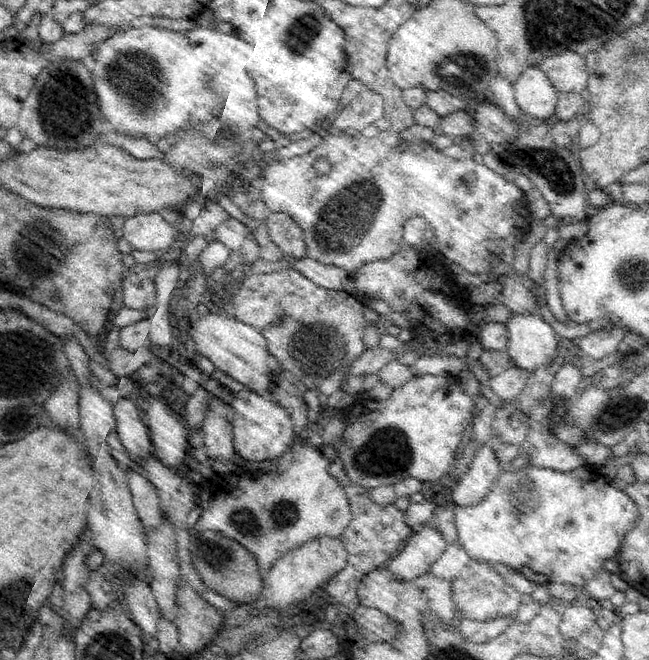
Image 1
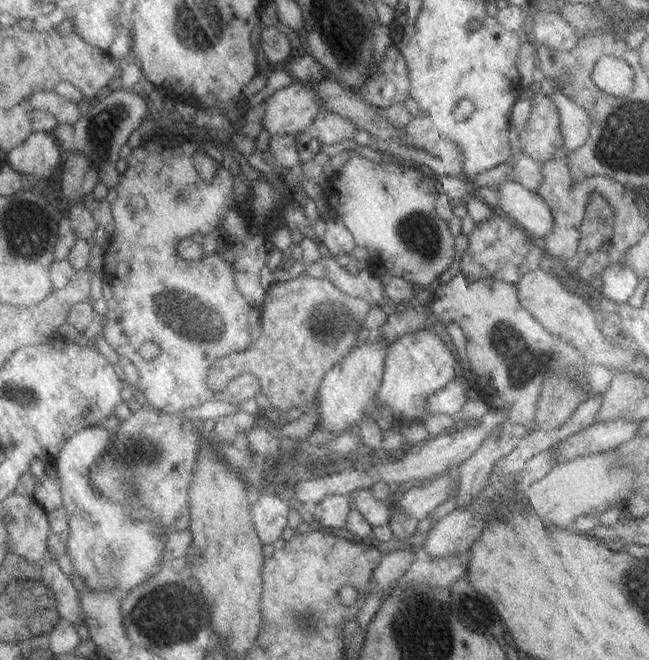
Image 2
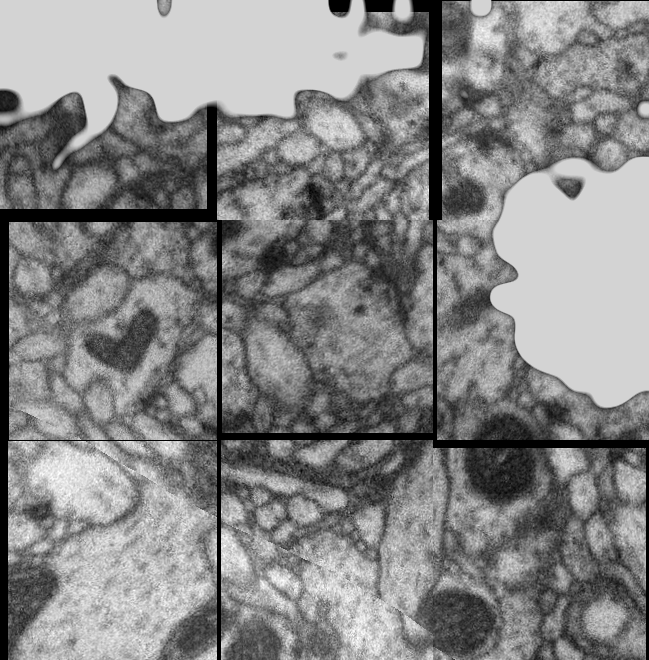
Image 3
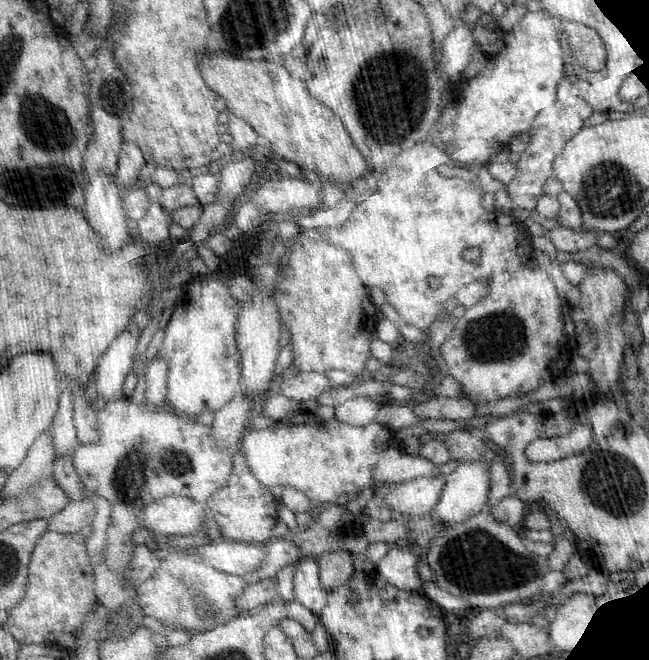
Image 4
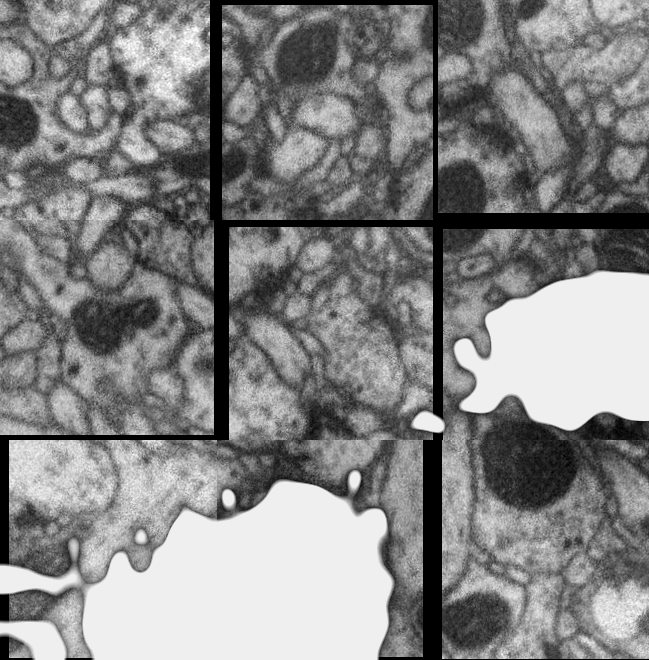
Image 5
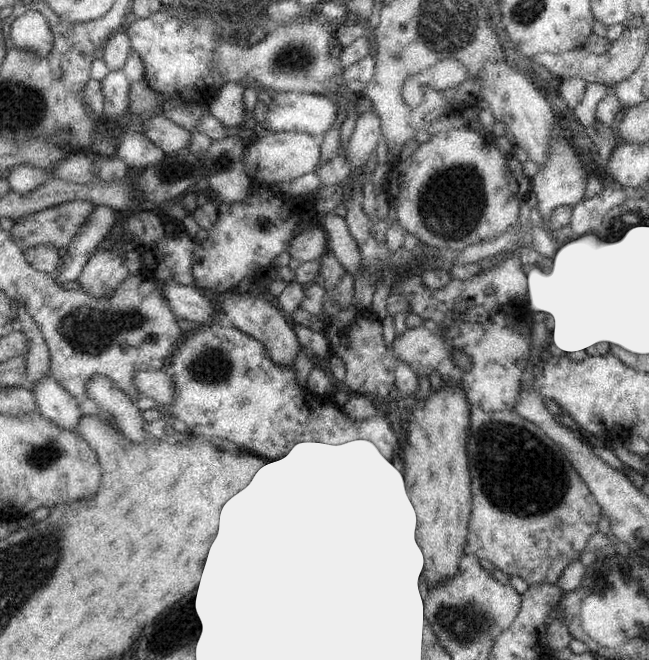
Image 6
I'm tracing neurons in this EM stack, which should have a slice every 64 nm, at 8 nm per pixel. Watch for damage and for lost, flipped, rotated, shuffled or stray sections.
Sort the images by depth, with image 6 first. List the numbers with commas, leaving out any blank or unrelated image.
6, 5, 4, 3, 2, 1

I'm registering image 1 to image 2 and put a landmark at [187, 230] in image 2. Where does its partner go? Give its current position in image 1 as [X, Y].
[433, 226]

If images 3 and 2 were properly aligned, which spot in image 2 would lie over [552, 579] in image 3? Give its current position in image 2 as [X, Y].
[78, 568]

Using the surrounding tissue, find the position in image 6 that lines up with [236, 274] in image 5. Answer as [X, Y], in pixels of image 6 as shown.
[228, 265]

